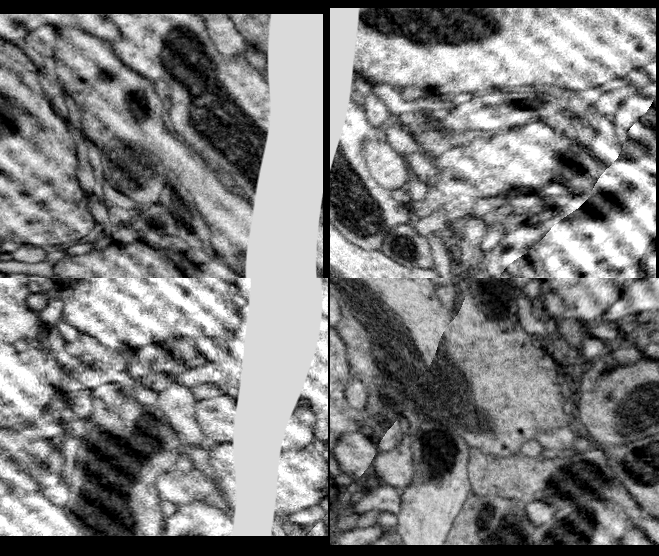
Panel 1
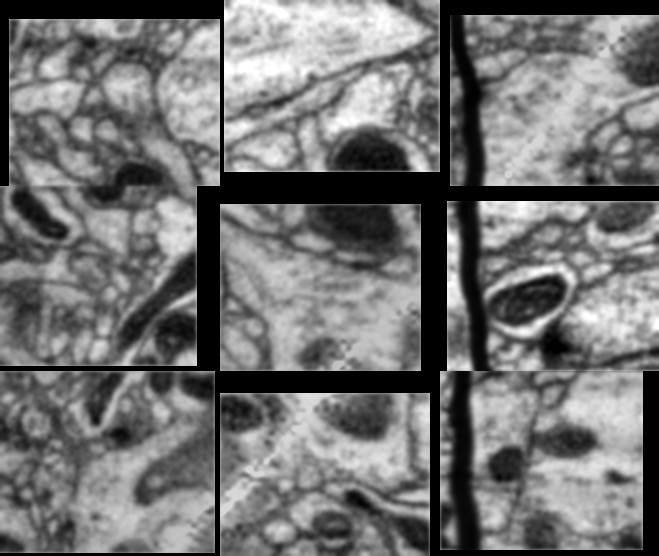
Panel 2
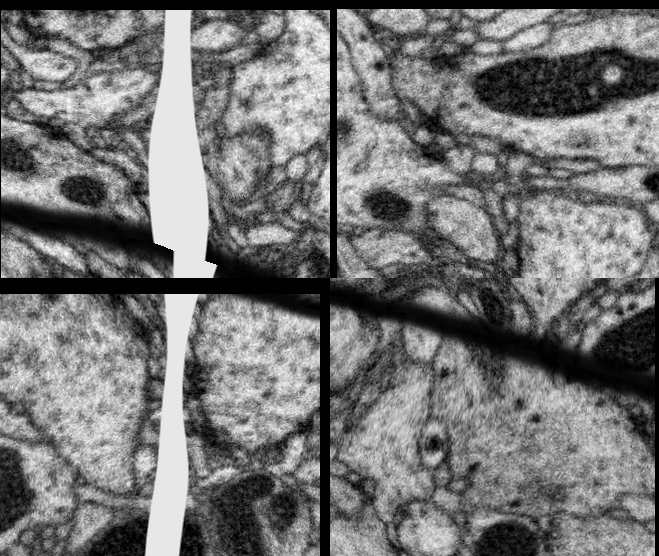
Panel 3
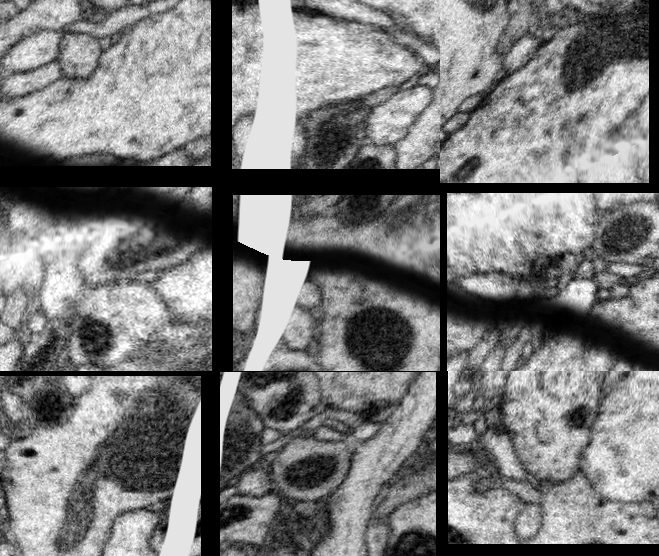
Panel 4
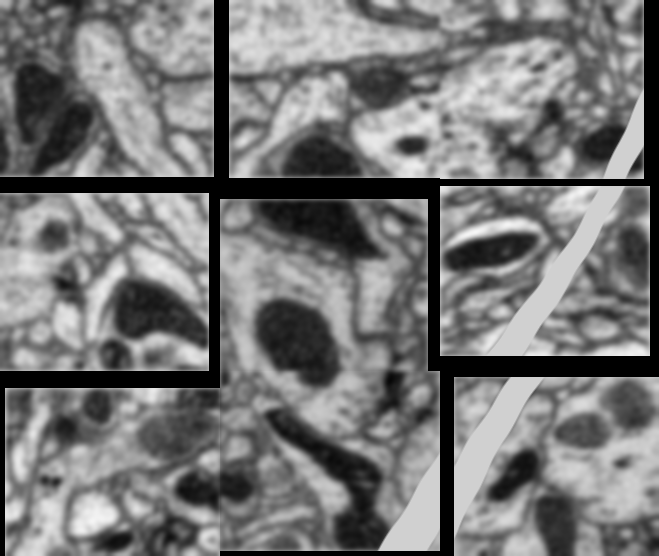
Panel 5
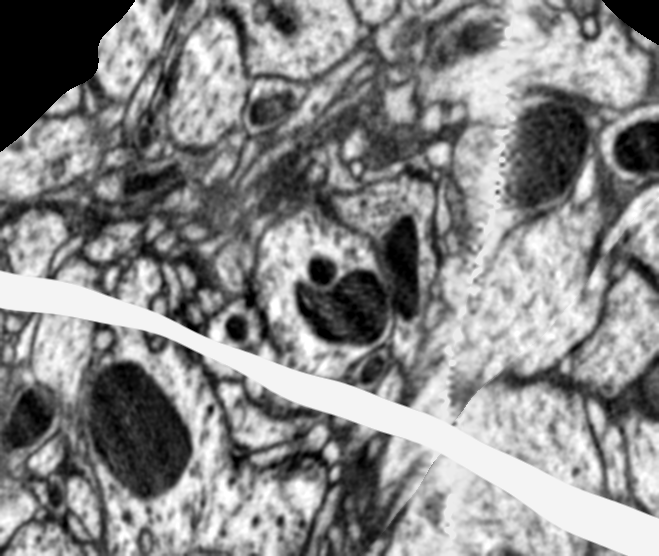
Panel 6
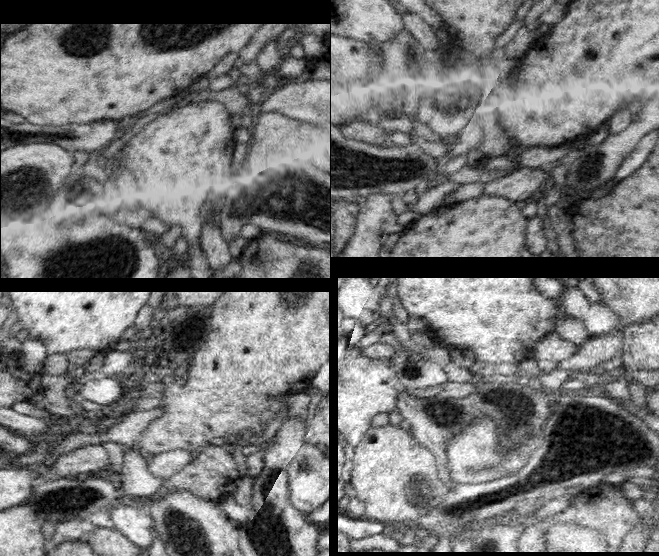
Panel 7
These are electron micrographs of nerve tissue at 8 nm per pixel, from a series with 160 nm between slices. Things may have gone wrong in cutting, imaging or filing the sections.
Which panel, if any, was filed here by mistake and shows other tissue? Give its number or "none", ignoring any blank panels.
6

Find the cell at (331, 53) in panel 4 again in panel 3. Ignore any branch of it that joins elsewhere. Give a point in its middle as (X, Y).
(632, 89)

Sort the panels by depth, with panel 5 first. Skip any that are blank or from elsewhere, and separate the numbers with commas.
5, 2, 4, 1, 3, 7

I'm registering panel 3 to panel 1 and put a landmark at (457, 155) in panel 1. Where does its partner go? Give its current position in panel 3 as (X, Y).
(563, 232)

